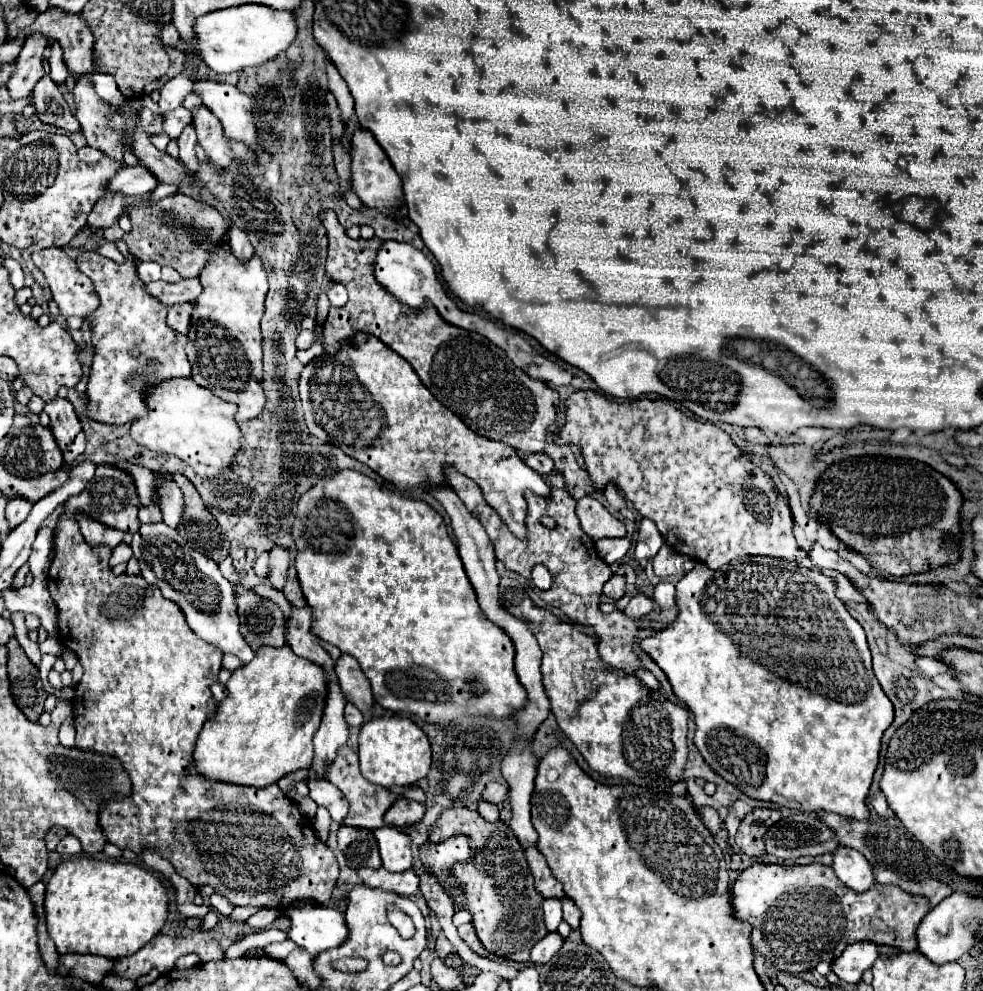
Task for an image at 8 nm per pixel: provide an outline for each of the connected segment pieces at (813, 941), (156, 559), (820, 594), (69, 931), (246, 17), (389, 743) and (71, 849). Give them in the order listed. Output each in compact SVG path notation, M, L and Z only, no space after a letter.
M752 864L742 870L732 884L732 910L734 916L752 926L752 948L758 950L776 970L788 974L804 974L814 970L818 962L834 962L846 946L854 942L888 944L900 950L916 950L916 928L920 920L930 912L930 904L924 896L912 896L902 892L898 886L874 884L864 894L852 892L840 884L830 866L808 864L808 866L780 866L780 864Z
M142 524L132 540L134 558L140 562L142 576L148 584L154 584L162 590L164 598L176 602L186 614L188 626L200 636L204 642L222 650L224 654L234 654L248 664L254 658L254 650L246 644L244 636L240 636L240 620L234 602L234 586L222 576L218 564L188 548L186 540L178 534L176 528L160 524Z
M762 556L736 558L720 570L710 570L706 564L698 562L696 568L676 584L676 604L680 610L678 620L666 630L644 638L640 642L640 648L648 652L656 660L656 664L666 672L676 698L684 702L694 714L694 744L700 750L702 758L708 762L708 766L750 798L772 802L776 806L786 806L804 814L832 812L840 816L850 816L854 820L868 820L870 810L866 798L872 786L874 772L878 768L882 736L886 728L894 722L894 708L872 672L870 650L862 626L848 614L846 606L836 596L834 578L828 578L816 570L808 570L796 562L784 562Z
M74 858L62 862L48 886L44 896L46 926L48 934L56 944L58 954L78 952L78 954L98 954L108 958L120 958L138 952L148 944L164 926L168 914L168 892L158 880L158 876L138 864L118 862L118 860L94 860L94 858Z
M246 4L200 16L196 18L194 30L198 38L196 50L200 60L218 74L230 74L246 66L260 66L286 50L296 38L296 20L294 12L274 10L260 4Z
M398 714L376 716L360 728L358 756L362 776L378 786L408 786L416 784L430 772L432 752L426 734L410 720Z
M68 834L66 838L62 838L62 840L58 842L56 852L66 854L66 856L78 856L78 854L82 854L82 844L80 844L80 840L78 840L76 836Z

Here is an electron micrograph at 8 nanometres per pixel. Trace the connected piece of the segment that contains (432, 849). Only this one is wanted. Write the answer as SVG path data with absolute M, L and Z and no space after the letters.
M450 836L444 842L430 842L426 840L420 846L420 860L432 876L436 876L440 888L446 892L446 896L452 900L454 910L460 908L460 884L456 884L456 876L452 876L452 868L456 862L468 862L472 858L470 840L466 836Z

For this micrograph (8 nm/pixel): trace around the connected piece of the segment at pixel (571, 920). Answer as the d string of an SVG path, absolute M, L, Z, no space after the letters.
M564 896L564 900L562 900L562 910L564 910L564 920L566 920L572 928L578 928L580 910L578 910L578 906L576 906L568 896Z

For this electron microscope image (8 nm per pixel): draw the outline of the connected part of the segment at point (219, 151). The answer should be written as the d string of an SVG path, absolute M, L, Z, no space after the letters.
M200 106L192 112L192 122L198 132L198 144L204 148L206 156L214 164L214 168L222 174L226 172L234 162L234 146L224 136L220 128L220 120L208 112L208 108Z

